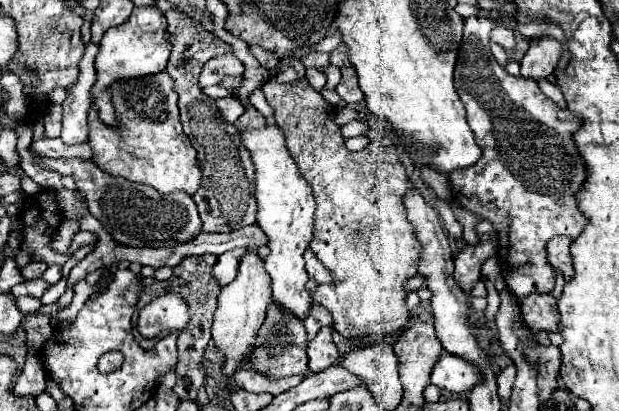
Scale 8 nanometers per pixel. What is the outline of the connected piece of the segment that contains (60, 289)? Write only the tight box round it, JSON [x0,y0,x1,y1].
[41,276,68,305]

